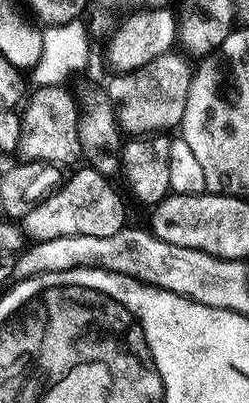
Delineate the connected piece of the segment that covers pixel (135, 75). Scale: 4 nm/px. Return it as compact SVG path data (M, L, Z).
M178 50L160 54L160 58L152 58L152 62L136 70L120 72L111 77L106 84L105 95L114 105L114 115L118 117L118 126L123 133L142 138L147 134L162 134L170 130L166 128L177 129L181 125L184 106L188 106L192 65Z

